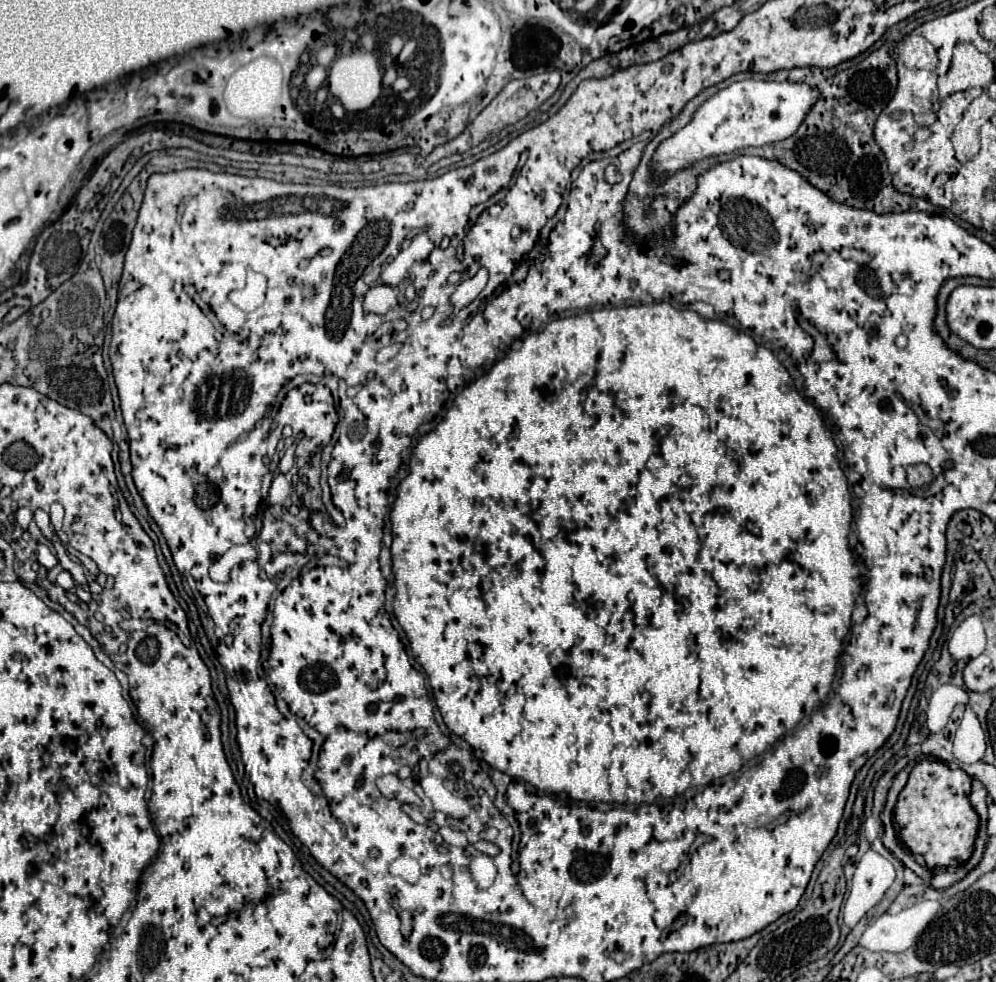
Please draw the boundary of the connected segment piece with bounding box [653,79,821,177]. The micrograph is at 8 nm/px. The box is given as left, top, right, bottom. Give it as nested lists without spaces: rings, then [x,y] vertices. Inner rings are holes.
[[[745,79],[717,91],[695,113],[693,121],[683,127],[675,137],[663,141],[653,155],[653,169],[657,177],[675,173],[691,163],[709,157],[731,153],[741,147],[761,147],[791,137],[801,121],[809,115],[809,109],[821,97],[817,85],[795,81],[753,81]]]

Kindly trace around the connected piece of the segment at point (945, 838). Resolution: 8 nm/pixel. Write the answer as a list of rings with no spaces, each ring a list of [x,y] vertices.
[[[923,759],[919,761],[905,785],[905,789],[899,793],[899,801],[895,805],[895,821],[899,825],[901,841],[909,847],[913,855],[923,855],[925,863],[929,869],[935,867],[957,867],[969,861],[979,829],[979,815],[969,803],[969,793],[971,793],[971,777],[963,769],[949,769],[941,761],[933,759]]]

